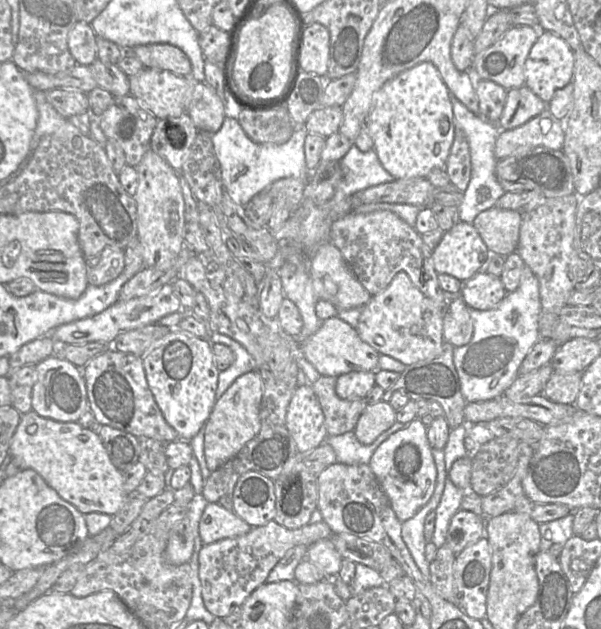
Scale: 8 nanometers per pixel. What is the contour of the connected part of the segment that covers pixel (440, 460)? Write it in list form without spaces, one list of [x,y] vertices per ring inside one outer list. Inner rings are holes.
[[[432,448],[431,452],[437,468],[437,479],[435,490],[427,502],[412,518],[402,522],[402,538],[409,549],[413,560],[420,569],[423,576],[430,580],[430,562],[425,557],[425,546],[427,544],[424,538],[424,523],[426,516],[433,510],[436,510],[440,503],[445,488],[446,471],[444,449]]]

